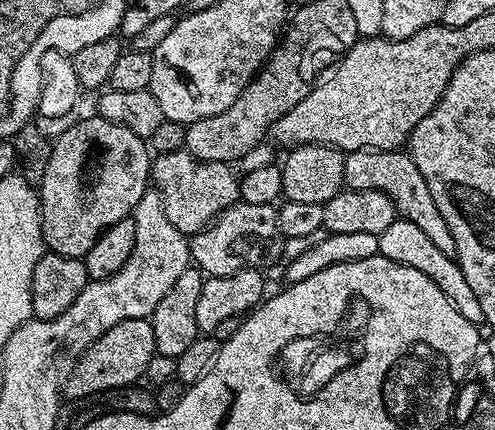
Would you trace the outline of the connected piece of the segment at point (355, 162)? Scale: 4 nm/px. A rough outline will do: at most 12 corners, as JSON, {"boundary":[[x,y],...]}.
{"boundary":[[408,151],[345,153],[345,188],[379,190],[443,254],[455,238]]}

